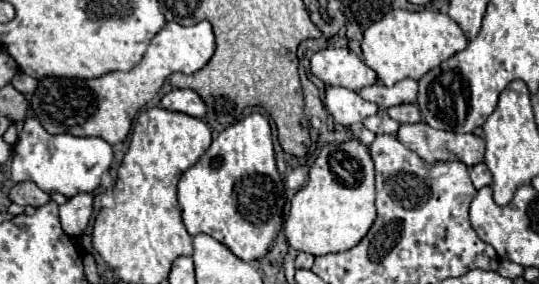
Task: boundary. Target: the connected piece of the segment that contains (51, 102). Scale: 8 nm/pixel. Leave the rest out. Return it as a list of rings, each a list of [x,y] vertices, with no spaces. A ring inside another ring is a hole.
[[[200,21],[192,27],[168,23],[150,41],[150,49],[146,51],[142,61],[132,71],[114,71],[114,73],[108,73],[98,79],[42,79],[38,89],[32,95],[32,97],[36,97],[36,119],[42,123],[42,127],[48,133],[54,133],[54,135],[70,133],[70,135],[78,135],[78,137],[100,137],[100,139],[108,141],[110,145],[122,143],[130,133],[130,127],[132,127],[132,121],[134,121],[138,109],[142,109],[150,99],[156,97],[156,93],[160,91],[164,81],[176,71],[180,71],[180,73],[200,71],[210,61],[214,51],[216,51],[216,43],[214,43],[212,25],[208,21]]]

